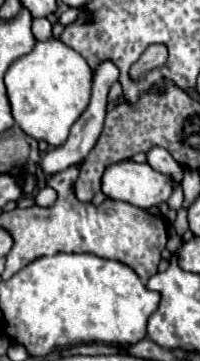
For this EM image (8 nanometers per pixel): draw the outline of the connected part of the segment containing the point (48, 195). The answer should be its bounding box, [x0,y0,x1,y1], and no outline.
[35,187,57,207]

